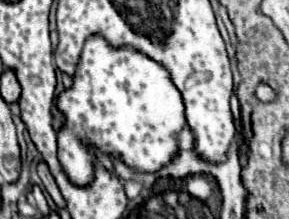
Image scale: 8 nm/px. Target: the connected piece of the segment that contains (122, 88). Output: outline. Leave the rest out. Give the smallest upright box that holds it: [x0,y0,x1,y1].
[56,35,186,187]

